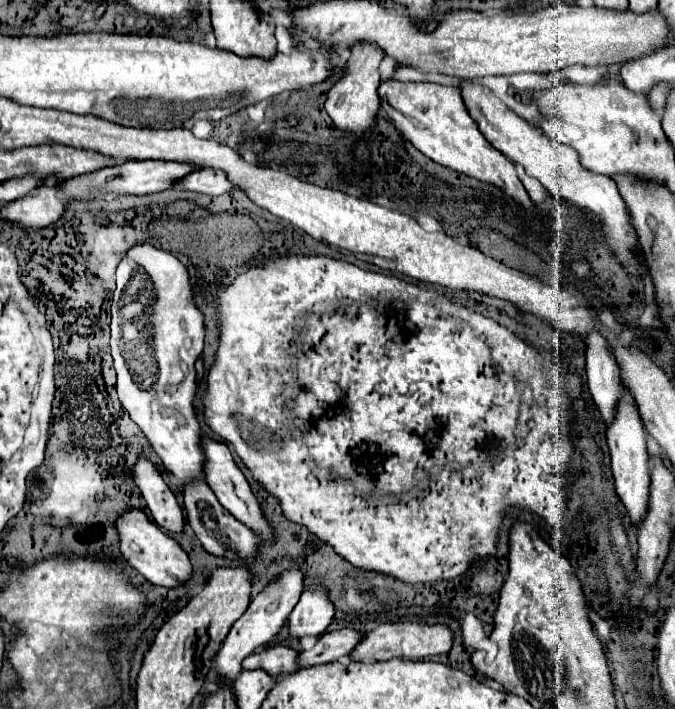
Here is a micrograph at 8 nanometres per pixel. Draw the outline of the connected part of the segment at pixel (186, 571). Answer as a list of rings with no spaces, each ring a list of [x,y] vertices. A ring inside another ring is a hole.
[[[140,510],[126,512],[124,516],[118,518],[116,528],[120,534],[120,550],[122,550],[124,558],[148,582],[166,586],[166,588],[178,588],[180,584],[186,584],[192,578],[192,564],[188,560],[188,554],[160,526],[152,524],[144,512],[140,512]]]

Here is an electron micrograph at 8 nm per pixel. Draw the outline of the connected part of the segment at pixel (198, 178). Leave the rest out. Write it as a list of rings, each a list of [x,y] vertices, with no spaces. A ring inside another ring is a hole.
[[[204,168],[204,170],[198,170],[198,174],[188,174],[188,178],[184,178],[184,182],[180,182],[180,188],[218,196],[218,194],[226,194],[226,192],[234,190],[236,184],[232,184],[228,180],[224,170]]]

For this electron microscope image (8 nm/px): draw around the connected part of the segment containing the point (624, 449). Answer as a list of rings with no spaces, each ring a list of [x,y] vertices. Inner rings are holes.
[[[624,390],[624,396],[620,400],[616,418],[614,418],[612,426],[608,428],[606,436],[608,436],[610,468],[612,468],[612,476],[614,476],[616,496],[624,504],[628,516],[630,516],[630,522],[634,526],[638,526],[640,520],[648,512],[648,496],[650,496],[650,468],[648,468],[648,462],[650,462],[650,458],[648,458],[648,450],[646,450],[646,434],[644,434],[644,426],[640,422],[640,414],[634,406],[634,400],[628,396],[626,390]]]

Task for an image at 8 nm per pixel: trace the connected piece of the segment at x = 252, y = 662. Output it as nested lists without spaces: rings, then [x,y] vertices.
[[[286,646],[266,648],[266,650],[250,654],[242,662],[242,670],[264,670],[266,674],[272,674],[272,676],[292,672],[292,662],[296,660],[296,654],[298,652]]]

